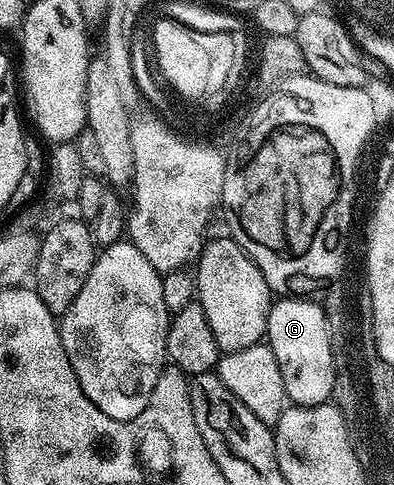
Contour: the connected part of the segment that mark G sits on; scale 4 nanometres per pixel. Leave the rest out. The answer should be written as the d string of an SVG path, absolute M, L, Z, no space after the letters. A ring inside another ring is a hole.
M285 297L270 304L267 344L275 355L275 363L279 363L285 396L292 404L323 405L325 393L329 393L331 383L330 344L326 341L328 332L324 308L316 300Z

